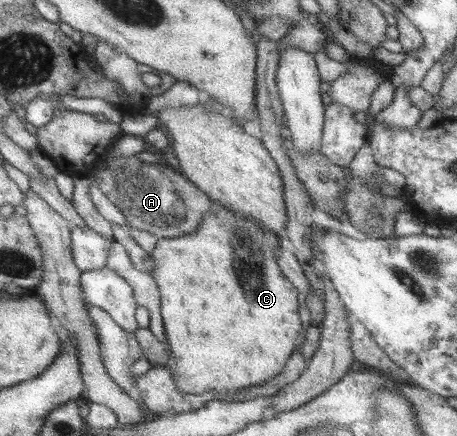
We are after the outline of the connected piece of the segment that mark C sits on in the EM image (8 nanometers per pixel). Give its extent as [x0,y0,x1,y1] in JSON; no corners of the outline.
[150,203,301,394]

